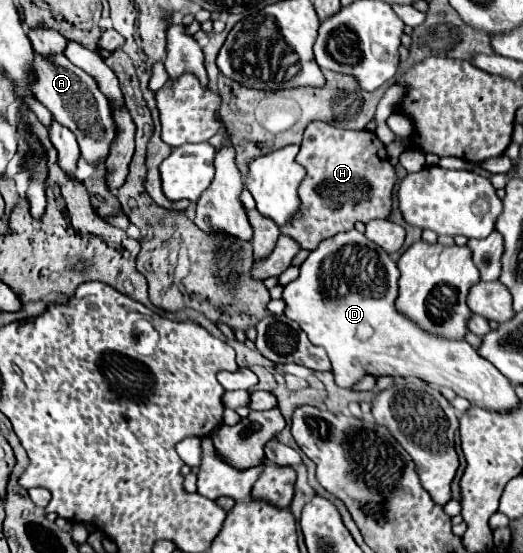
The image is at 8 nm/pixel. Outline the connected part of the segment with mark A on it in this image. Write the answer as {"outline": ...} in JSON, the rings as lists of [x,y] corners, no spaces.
{"outline":[[[33,53],[33,59],[37,59],[37,83],[33,83],[33,95],[37,95],[37,99],[51,111],[55,121],[75,133],[81,157],[85,161],[105,161],[115,139],[115,123],[111,117],[109,101],[105,99],[105,95],[101,95],[97,81],[77,65],[69,63],[65,55],[51,55],[49,59],[43,59],[41,55]]]}

